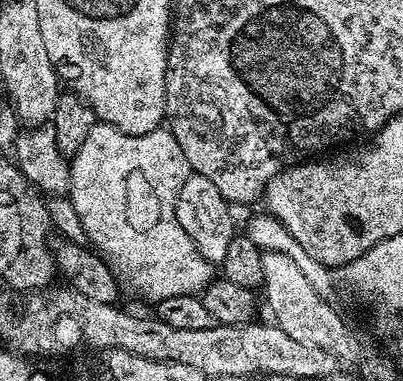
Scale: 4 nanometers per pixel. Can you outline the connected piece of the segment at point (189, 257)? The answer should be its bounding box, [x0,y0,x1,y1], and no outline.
[68,121,216,301]

